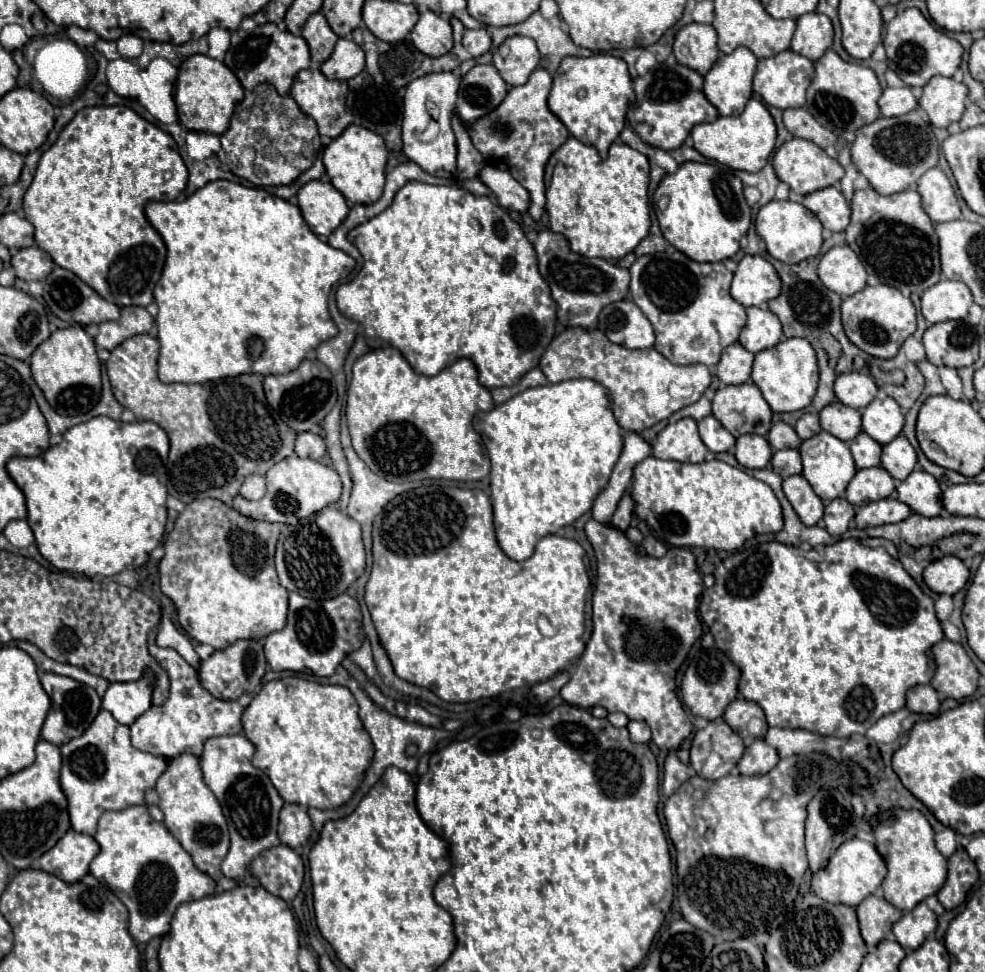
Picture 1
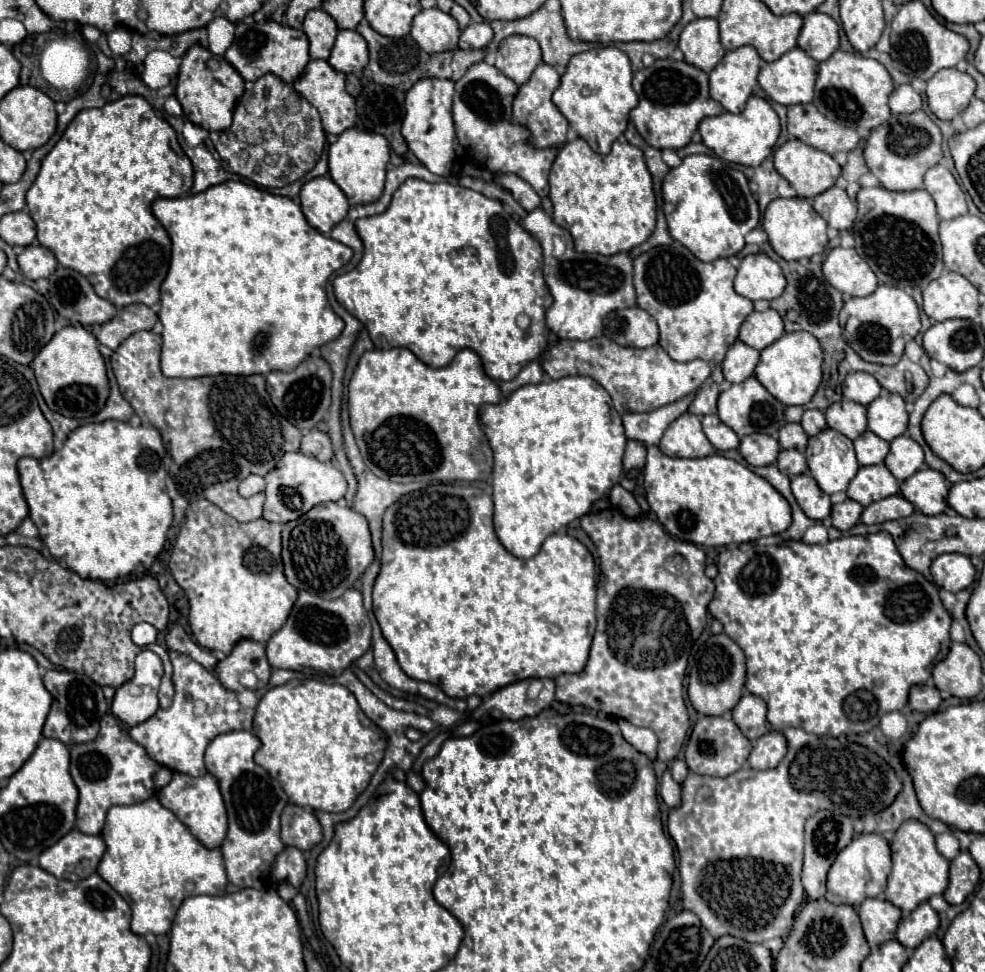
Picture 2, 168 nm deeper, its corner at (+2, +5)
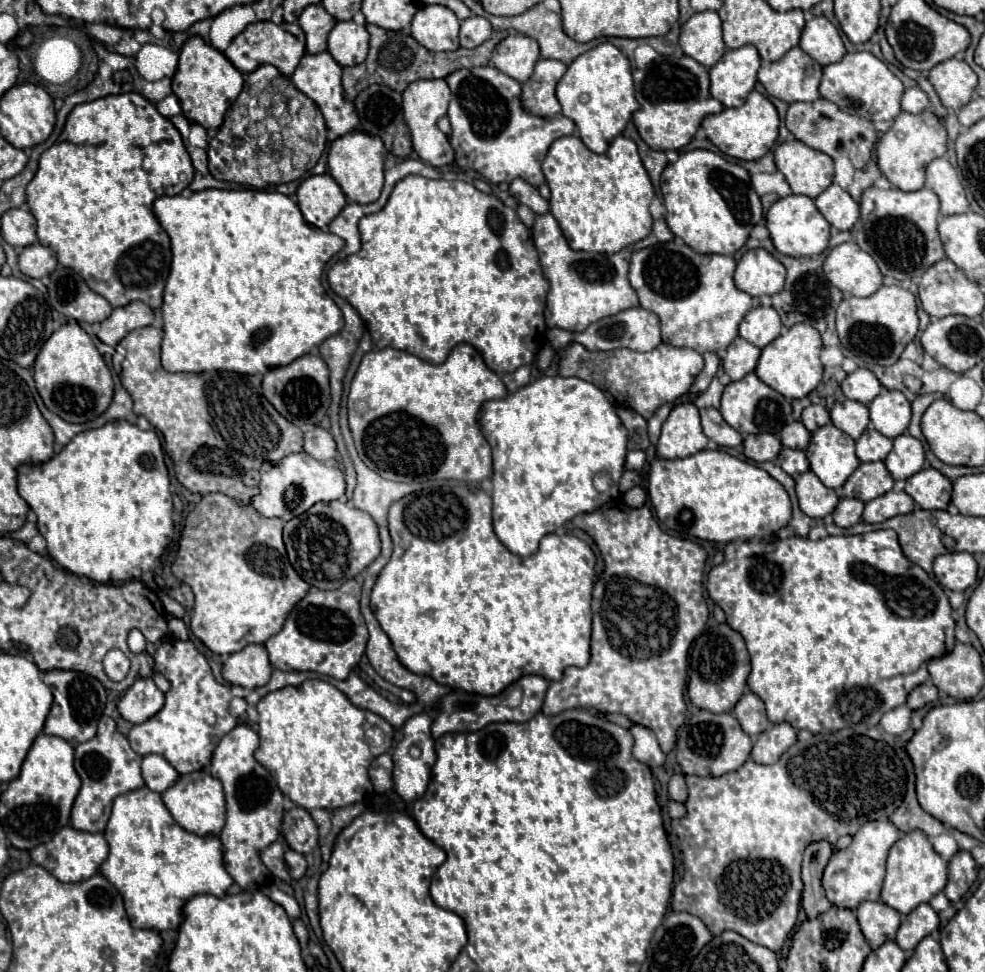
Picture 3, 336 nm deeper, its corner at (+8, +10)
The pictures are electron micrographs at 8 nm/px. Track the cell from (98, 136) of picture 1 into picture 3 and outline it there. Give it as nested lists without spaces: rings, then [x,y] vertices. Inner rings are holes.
[[[129,92],[129,94],[117,94],[117,96],[105,96],[87,104],[79,104],[73,108],[73,112],[67,118],[65,130],[59,136],[59,140],[41,154],[39,160],[39,170],[35,174],[35,178],[29,182],[27,186],[27,204],[31,208],[31,214],[37,218],[37,238],[43,246],[55,250],[59,264],[63,264],[65,268],[71,268],[73,272],[79,272],[79,276],[83,276],[83,280],[87,280],[87,286],[101,294],[113,308],[117,306],[127,306],[129,302],[141,300],[151,308],[161,308],[163,304],[163,288],[171,270],[171,246],[169,246],[169,236],[167,232],[161,228],[161,224],[155,220],[153,214],[153,202],[159,196],[177,196],[181,190],[185,190],[191,180],[193,180],[195,168],[191,164],[191,158],[187,154],[187,148],[183,144],[183,138],[179,134],[179,130],[171,124],[169,118],[163,118],[157,108],[145,100],[143,96]]]

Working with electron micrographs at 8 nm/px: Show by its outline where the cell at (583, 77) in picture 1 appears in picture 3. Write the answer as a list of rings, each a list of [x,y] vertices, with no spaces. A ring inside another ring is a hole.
[[[611,42],[591,48],[567,68],[565,76],[557,84],[557,100],[563,114],[575,122],[583,144],[597,154],[605,154],[611,138],[619,136],[631,120],[631,114],[639,110],[627,56]]]

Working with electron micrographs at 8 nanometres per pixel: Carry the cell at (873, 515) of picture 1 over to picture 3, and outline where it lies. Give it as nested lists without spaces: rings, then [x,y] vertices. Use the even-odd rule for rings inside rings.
[[[887,492],[871,502],[865,504],[865,512],[863,512],[863,520],[873,524],[873,522],[885,522],[893,516],[899,514],[909,514],[915,508],[915,502],[909,494],[905,492]]]

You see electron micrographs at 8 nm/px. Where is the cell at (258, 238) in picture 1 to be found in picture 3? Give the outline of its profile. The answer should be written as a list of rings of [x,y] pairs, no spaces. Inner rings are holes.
[[[203,190],[193,192],[187,196],[161,196],[153,204],[155,216],[159,224],[165,228],[165,232],[171,238],[171,274],[165,284],[165,296],[163,296],[163,344],[161,344],[161,364],[167,372],[207,372],[207,370],[229,370],[237,374],[265,374],[269,368],[287,366],[291,360],[309,354],[313,346],[319,346],[329,336],[335,336],[343,328],[343,314],[337,308],[337,304],[325,294],[325,288],[321,286],[321,274],[325,264],[333,254],[337,254],[343,248],[343,240],[331,232],[323,232],[315,226],[307,226],[303,214],[299,212],[299,206],[285,194],[279,192],[265,192],[265,190]]]

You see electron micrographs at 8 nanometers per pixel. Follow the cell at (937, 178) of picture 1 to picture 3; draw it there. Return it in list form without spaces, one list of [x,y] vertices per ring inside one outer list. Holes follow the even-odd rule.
[[[937,158],[927,166],[925,186],[939,196],[943,216],[963,214],[969,210],[965,188],[947,158]]]

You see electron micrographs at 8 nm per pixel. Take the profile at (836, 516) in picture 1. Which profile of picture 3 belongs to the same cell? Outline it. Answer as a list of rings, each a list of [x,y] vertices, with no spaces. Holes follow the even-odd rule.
[[[841,498],[837,508],[835,508],[835,512],[833,512],[833,520],[841,528],[855,526],[861,520],[861,516],[863,516],[863,508],[865,508],[865,504],[861,500]]]

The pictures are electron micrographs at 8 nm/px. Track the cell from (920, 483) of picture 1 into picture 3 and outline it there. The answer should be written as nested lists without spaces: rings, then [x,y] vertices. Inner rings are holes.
[[[923,468],[907,480],[905,492],[925,510],[947,510],[951,502],[951,480],[935,468]]]

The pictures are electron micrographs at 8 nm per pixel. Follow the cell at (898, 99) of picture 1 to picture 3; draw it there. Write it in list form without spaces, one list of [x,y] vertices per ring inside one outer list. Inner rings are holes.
[[[919,86],[905,90],[903,100],[901,100],[901,108],[905,112],[909,112],[909,114],[921,114],[923,110],[927,110],[927,106],[929,106],[929,98],[927,98],[927,94]]]

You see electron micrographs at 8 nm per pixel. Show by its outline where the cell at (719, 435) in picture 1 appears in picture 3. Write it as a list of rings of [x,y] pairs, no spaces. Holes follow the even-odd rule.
[[[705,408],[701,410],[701,424],[703,424],[703,432],[707,438],[711,438],[713,442],[717,442],[719,446],[739,446],[743,442],[743,436],[739,432],[735,432],[735,428],[731,428],[721,412],[717,408]]]

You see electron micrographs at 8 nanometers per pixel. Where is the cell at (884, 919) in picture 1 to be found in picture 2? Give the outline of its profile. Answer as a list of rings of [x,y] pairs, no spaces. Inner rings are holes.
[[[869,897],[859,905],[859,917],[869,947],[877,949],[877,945],[895,939],[895,929],[901,919],[901,909],[887,899]]]

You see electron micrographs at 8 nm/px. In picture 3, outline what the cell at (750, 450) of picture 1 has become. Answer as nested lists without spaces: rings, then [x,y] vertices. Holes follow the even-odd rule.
[[[751,434],[751,436],[745,436],[743,448],[745,448],[745,456],[749,460],[767,462],[767,460],[775,460],[779,456],[783,444],[773,434]]]

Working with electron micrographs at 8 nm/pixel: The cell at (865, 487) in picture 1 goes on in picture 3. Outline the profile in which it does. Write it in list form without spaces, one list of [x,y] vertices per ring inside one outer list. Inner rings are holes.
[[[883,462],[861,464],[843,484],[843,498],[857,498],[863,502],[875,500],[893,488],[893,476]]]

